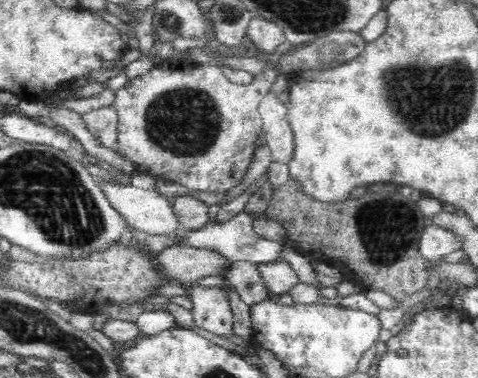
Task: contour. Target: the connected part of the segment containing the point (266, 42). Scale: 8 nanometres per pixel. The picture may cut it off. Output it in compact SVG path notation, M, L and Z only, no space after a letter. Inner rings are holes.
M252 17L245 36L248 42L268 54L274 53L280 44L286 42L284 31L276 23L260 17Z

